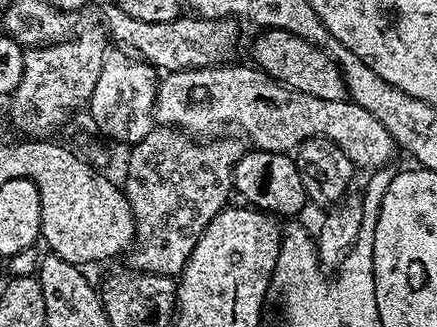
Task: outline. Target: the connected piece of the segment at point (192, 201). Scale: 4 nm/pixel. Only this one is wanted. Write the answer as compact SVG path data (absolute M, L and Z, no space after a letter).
M155 127L140 142L132 144L127 157L127 178L121 181L121 188L127 194L127 202L135 220L135 240L129 258L141 273L161 273L178 275L197 245L197 239L205 227L228 204L227 196L232 196L231 171L245 152L242 140L207 139L200 143L188 139L174 127Z

